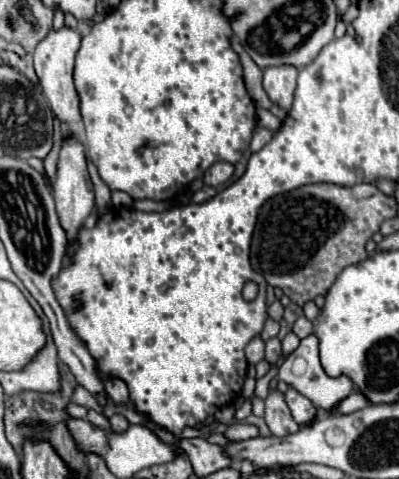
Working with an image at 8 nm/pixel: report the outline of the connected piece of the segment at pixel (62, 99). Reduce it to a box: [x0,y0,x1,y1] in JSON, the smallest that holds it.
[34,27,80,123]

